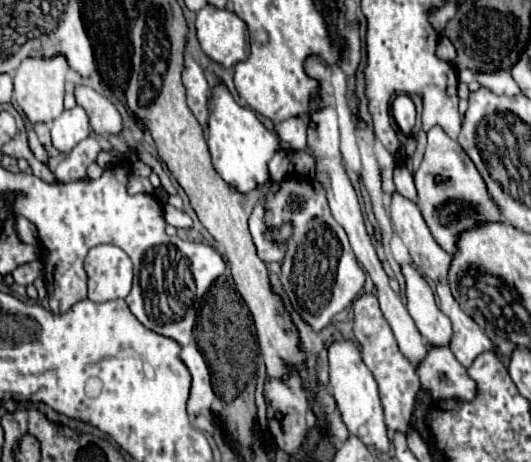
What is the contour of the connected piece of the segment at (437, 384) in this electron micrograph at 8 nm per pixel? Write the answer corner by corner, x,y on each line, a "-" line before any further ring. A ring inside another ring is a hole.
449,347
429,349
425,363
417,369
421,389
429,391
437,399
459,399
473,401
477,391
475,381
469,377
467,369
455,359

